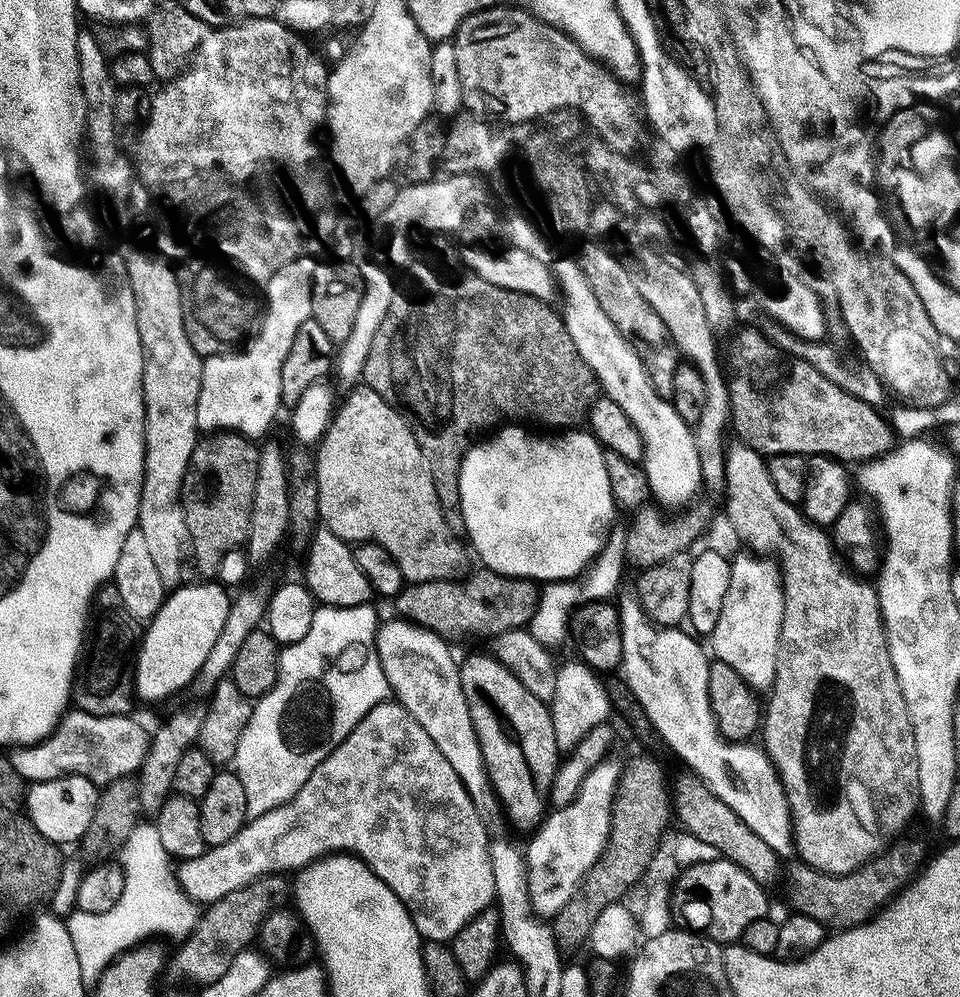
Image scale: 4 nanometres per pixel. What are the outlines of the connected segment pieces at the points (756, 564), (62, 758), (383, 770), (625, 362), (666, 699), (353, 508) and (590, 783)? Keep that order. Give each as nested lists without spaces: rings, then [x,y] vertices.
[[[757,554],[747,555],[733,555],[731,557],[730,591],[726,594],[726,602],[722,602],[722,618],[718,618],[718,626],[710,637],[710,652],[719,663],[731,666],[736,673],[742,674],[742,678],[750,687],[755,688],[757,693],[764,694],[775,686],[778,674],[782,622],[786,612],[784,580],[780,577],[780,566],[775,559],[765,558]]]
[[[79,710],[69,711],[47,740],[41,744],[17,747],[11,753],[14,770],[18,770],[29,785],[54,782],[63,776],[81,776],[103,786],[135,777],[148,757],[150,736],[132,719],[131,715],[102,718]]]
[[[385,702],[374,706],[374,710],[370,710],[370,714],[366,714],[363,722],[348,735],[346,742],[339,744],[330,754],[330,758],[326,758],[326,762],[322,762],[318,766],[318,770],[314,770],[314,774],[308,779],[306,786],[302,786],[302,790],[298,790],[298,794],[291,802],[270,810],[270,814],[262,814],[249,819],[244,829],[234,838],[230,838],[230,842],[226,842],[226,846],[208,848],[204,855],[199,856],[196,860],[183,861],[178,868],[178,883],[184,889],[185,894],[196,901],[197,905],[207,906],[217,904],[222,898],[250,886],[264,876],[296,874],[309,868],[316,860],[324,859],[325,856],[351,854],[362,862],[366,862],[370,866],[370,870],[374,870],[374,874],[378,874],[378,878],[382,878],[382,882],[386,882],[386,886],[390,886],[390,890],[394,890],[394,894],[398,894],[400,901],[411,910],[412,917],[416,919],[418,930],[425,941],[433,944],[448,944],[465,926],[474,922],[474,918],[478,918],[478,914],[482,914],[487,908],[493,907],[497,903],[494,866],[492,865],[493,847],[494,844],[488,835],[487,828],[479,818],[474,802],[471,801],[471,796],[457,771],[450,766],[450,762],[434,744],[433,739],[426,734],[422,726],[414,720],[403,705],[397,702]]]
[[[575,259],[560,260],[556,265],[551,265],[550,272],[558,285],[559,295],[560,292],[564,295],[564,329],[570,334],[574,346],[578,346],[582,362],[586,362],[588,369],[596,376],[596,383],[603,395],[618,402],[640,436],[642,467],[648,479],[651,499],[664,510],[687,509],[695,501],[692,499],[705,487],[693,429],[678,414],[671,399],[660,396],[654,390],[640,356],[631,343],[620,335],[614,322],[606,318],[579,263]]]
[[[635,595],[628,596],[618,604],[621,620],[622,642],[624,643],[624,660],[622,665],[622,675],[628,683],[628,688],[632,691],[634,699],[640,703],[639,711],[652,724],[657,737],[685,764],[685,769],[696,770],[704,784],[754,834],[765,838],[772,836],[792,836],[792,811],[790,802],[786,798],[786,790],[782,786],[780,776],[776,773],[776,768],[772,765],[772,759],[768,757],[763,747],[752,742],[733,742],[720,733],[720,728],[716,725],[716,719],[712,713],[712,703],[710,702],[710,670],[713,661],[699,639],[695,635],[689,634],[680,628],[662,628],[659,624],[644,613],[639,599]]]
[[[357,386],[345,396],[348,397],[345,398],[344,405],[335,409],[332,423],[324,431],[324,436],[321,437],[318,447],[315,449],[317,452],[314,483],[318,494],[318,506],[320,507],[318,516],[322,521],[323,527],[328,528],[339,540],[344,541],[349,546],[358,544],[377,544],[382,546],[382,550],[386,550],[386,554],[390,554],[390,558],[394,558],[398,570],[402,570],[404,579],[409,585],[456,580],[463,573],[460,571],[467,566],[468,556],[464,553],[463,546],[460,545],[463,543],[453,534],[450,526],[446,526],[446,518],[442,514],[442,506],[438,502],[438,494],[434,490],[434,482],[428,477],[428,472],[424,469],[424,459],[418,450],[418,442],[414,438],[414,434],[408,428],[408,423],[381,396],[374,394],[374,390],[370,390],[366,386]]]
[[[609,758],[599,764],[588,775],[586,782],[580,788],[580,793],[570,804],[557,807],[556,813],[549,815],[538,831],[531,837],[532,845],[527,845],[526,859],[528,861],[528,894],[532,903],[532,911],[540,918],[555,918],[559,912],[578,894],[578,886],[594,870],[596,863],[608,849],[608,839],[612,833],[612,807],[616,801],[616,787],[620,784],[621,765]]]

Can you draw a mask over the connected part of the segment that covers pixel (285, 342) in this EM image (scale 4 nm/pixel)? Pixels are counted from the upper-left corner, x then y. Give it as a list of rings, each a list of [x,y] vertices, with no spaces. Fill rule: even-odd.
[[[301,256],[268,280],[264,288],[264,325],[259,325],[256,333],[247,341],[249,344],[245,352],[236,352],[233,356],[213,354],[203,361],[196,422],[201,433],[236,433],[256,442],[259,441],[259,436],[264,436],[271,430],[276,415],[282,412],[282,362],[286,362],[286,354],[290,354],[294,334],[298,334],[302,325],[309,323],[312,314],[312,278],[318,262],[310,256]]]

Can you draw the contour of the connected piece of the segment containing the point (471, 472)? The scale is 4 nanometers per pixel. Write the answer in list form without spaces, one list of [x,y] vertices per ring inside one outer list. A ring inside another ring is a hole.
[[[504,426],[499,429],[491,438],[485,439],[485,444],[477,443],[464,455],[464,461],[460,467],[460,509],[466,522],[468,531],[467,539],[472,540],[476,552],[485,569],[489,572],[497,572],[503,576],[512,576],[516,580],[530,580],[539,582],[541,585],[558,583],[565,580],[574,580],[583,575],[588,565],[603,550],[607,542],[608,533],[611,531],[614,517],[618,512],[614,496],[610,490],[610,476],[606,474],[605,449],[599,440],[588,430],[568,430],[563,434],[540,434],[535,436],[524,426]]]

